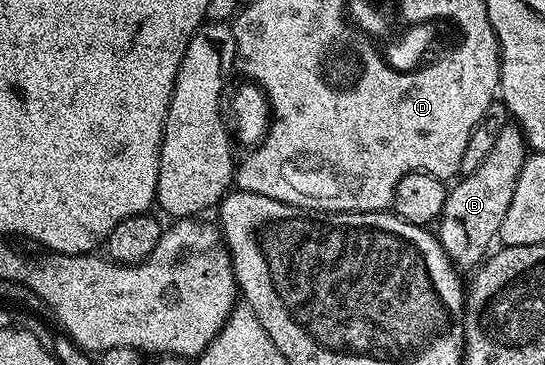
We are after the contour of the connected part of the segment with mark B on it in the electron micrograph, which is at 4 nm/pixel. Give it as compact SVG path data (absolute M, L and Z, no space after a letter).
M508 122L504 124L501 134L497 134L497 142L489 150L485 162L448 187L443 215L437 221L437 235L439 245L447 251L456 268L474 269L483 263L492 247L490 244L496 243L501 222L505 222L505 210L509 210L509 202L513 202L513 190L517 190L517 178L521 178L521 166L528 155L522 128Z

